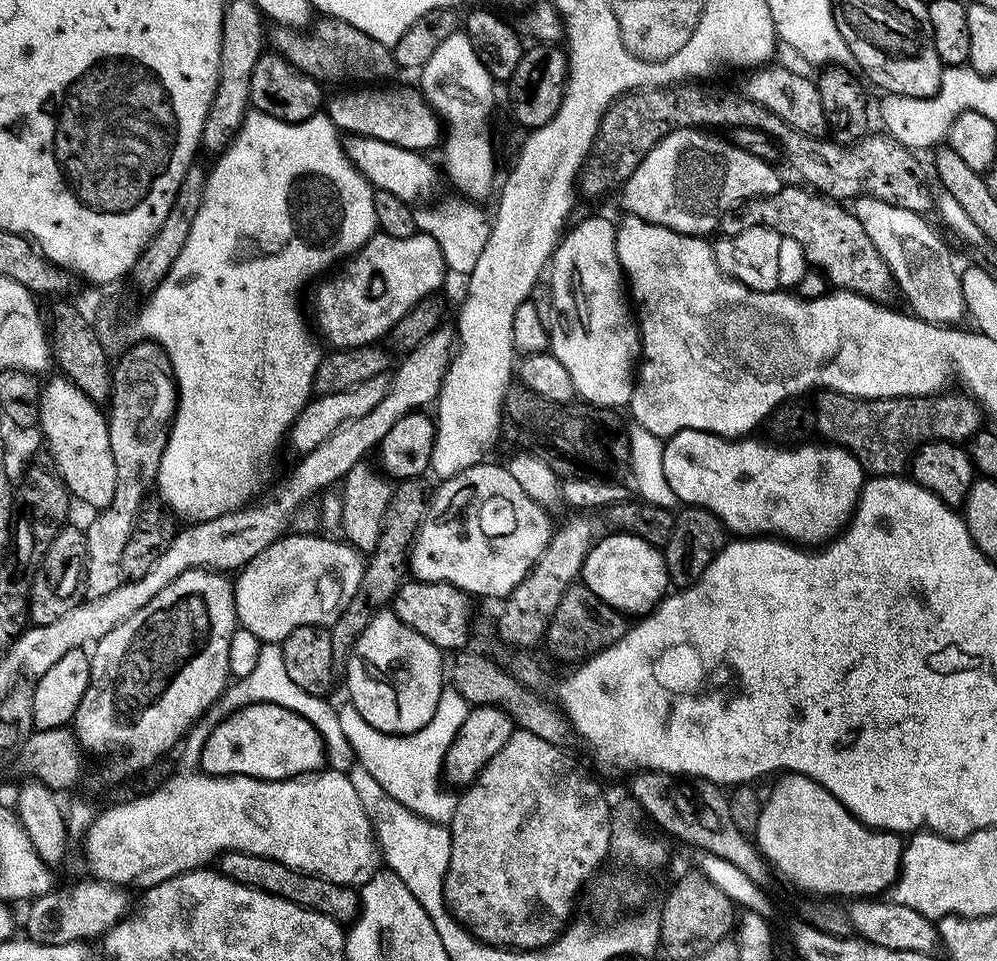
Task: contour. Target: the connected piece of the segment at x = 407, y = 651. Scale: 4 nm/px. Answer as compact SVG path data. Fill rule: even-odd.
M381 610L352 646L344 671L348 700L358 714L365 718L370 726L392 735L408 735L426 726L437 710L438 699L446 687L446 660L441 649L423 637L406 622L400 621L392 610Z

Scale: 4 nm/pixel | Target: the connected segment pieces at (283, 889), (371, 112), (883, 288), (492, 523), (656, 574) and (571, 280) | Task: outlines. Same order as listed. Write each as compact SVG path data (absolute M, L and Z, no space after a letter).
M226 852L219 857L218 871L234 882L242 882L251 888L262 890L271 896L286 898L306 910L314 910L326 914L341 922L351 922L360 911L360 898L355 888L347 888L344 884L335 884L313 876L311 872L299 872L297 868L287 868L282 862L271 860L249 852Z
M356 86L351 90L340 90L332 101L327 101L326 115L341 133L353 136L369 136L423 153L441 143L442 121L433 112L419 87L388 88L392 86Z
M782 186L778 194L756 196L727 212L720 219L720 228L739 230L762 226L786 238L794 238L806 254L809 265L828 279L833 289L856 292L877 302L883 301L893 283L892 271L886 266L882 254L870 242L862 222L843 203L835 202L807 187Z
M481 462L470 466L466 470L462 470L457 476L449 476L443 481L444 484L436 493L431 493L430 503L427 505L427 512L416 529L415 539L411 544L411 549L407 554L407 567L410 569L411 575L417 581L428 581L430 583L450 583L458 587L465 594L476 596L497 596L503 598L509 596L511 592L518 586L518 582L522 582L522 578L526 578L526 574L534 566L534 562L538 562L538 558L542 554L542 550L546 550L548 539L552 537L554 531L554 523L547 511L541 508L538 502L534 502L534 498L530 498L530 494L526 494L526 490L522 490L522 486L518 486L518 482L514 482L514 474L510 474L507 467L496 464L488 464L489 462Z
M608 534L605 540L600 538L593 543L588 557L584 559L582 583L596 595L598 601L623 614L651 612L670 588L663 551L637 536L619 534Z
M588 216L574 224L561 235L550 261L552 303L564 319L564 325L551 333L550 351L566 366L573 393L581 401L620 410L632 398L640 329L616 257L616 224L604 216Z

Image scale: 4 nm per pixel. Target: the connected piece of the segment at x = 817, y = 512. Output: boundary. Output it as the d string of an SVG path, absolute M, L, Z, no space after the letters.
M682 430L667 437L662 454L662 470L666 470L666 482L670 482L670 490L674 490L677 501L694 508L710 510L723 522L729 533L736 532L732 534L740 538L783 538L785 541L795 542L800 546L823 546L829 540L839 536L844 525L852 519L856 511L856 503L860 500L860 491L866 483L866 473L862 465L844 448L835 446L807 448L809 445L804 442L797 443L795 446L777 446L772 442L763 444L760 440L752 439L756 438L725 438L715 436L712 432L699 432L698 430Z

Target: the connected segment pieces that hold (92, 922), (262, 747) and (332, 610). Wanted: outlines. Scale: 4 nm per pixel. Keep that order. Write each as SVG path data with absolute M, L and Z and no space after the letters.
M87 878L73 888L53 890L35 897L26 922L27 937L42 945L88 942L91 936L103 937L115 924L129 915L127 887L108 884L105 880Z
M245 704L235 709L233 716L228 716L208 737L204 740L204 745L200 748L199 767L207 772L209 776L253 776L256 780L290 780L297 776L319 772L325 767L325 747L324 740L318 730L306 720L300 717L294 710L284 709L276 704Z
M292 533L281 536L260 554L256 554L241 568L233 581L237 623L250 630L261 643L283 643L291 630L302 625L331 628L350 604L363 578L365 557L347 541Z

